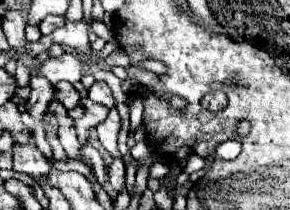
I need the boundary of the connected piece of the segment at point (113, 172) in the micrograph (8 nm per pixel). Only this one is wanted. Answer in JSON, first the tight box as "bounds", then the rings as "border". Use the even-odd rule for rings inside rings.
{"bounds":[108,159,124,191],"border":[[[112,159],[110,167],[108,167],[108,177],[110,177],[110,185],[114,187],[114,191],[120,191],[124,187],[124,161],[122,159]]]}

